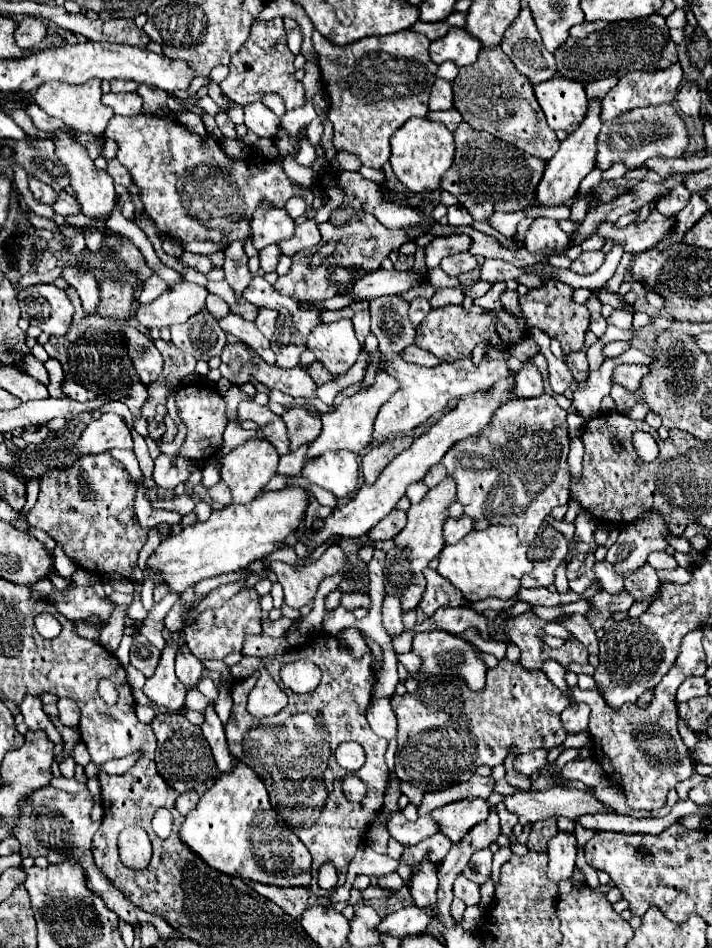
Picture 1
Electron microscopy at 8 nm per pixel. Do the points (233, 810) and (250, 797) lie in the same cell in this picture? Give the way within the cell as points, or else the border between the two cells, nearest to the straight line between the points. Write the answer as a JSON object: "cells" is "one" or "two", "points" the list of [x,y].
{"cells":"one","points":[[242,808]]}

